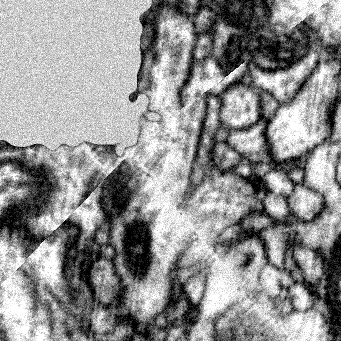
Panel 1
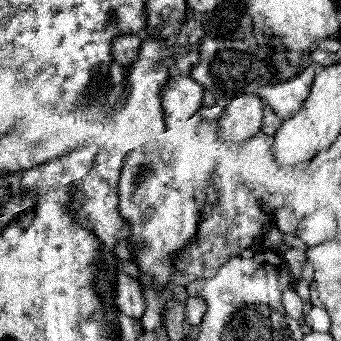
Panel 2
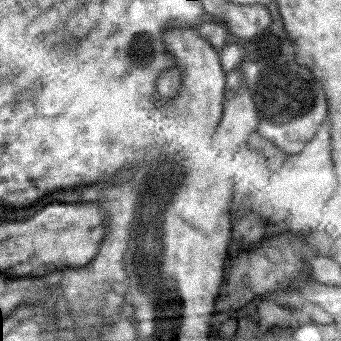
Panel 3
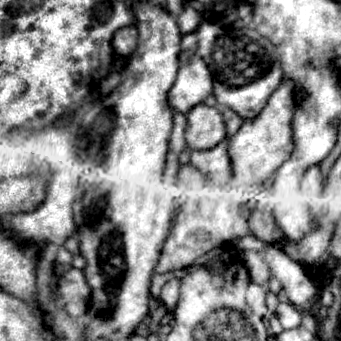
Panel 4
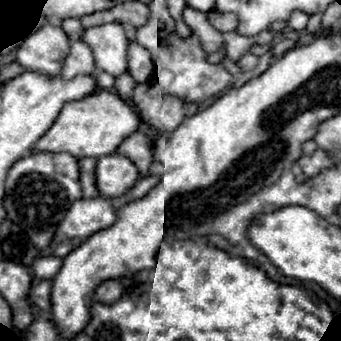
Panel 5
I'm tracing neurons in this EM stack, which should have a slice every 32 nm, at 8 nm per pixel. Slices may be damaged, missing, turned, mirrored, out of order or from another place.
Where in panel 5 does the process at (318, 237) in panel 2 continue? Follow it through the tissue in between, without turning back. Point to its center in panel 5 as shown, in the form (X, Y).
(109, 43)

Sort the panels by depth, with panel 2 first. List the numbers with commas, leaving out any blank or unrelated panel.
2, 1, 4, 3, 5

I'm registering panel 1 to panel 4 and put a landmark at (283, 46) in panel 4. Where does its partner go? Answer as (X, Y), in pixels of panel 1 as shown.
(320, 31)

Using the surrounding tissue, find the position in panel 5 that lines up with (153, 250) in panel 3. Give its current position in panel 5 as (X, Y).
(246, 169)

